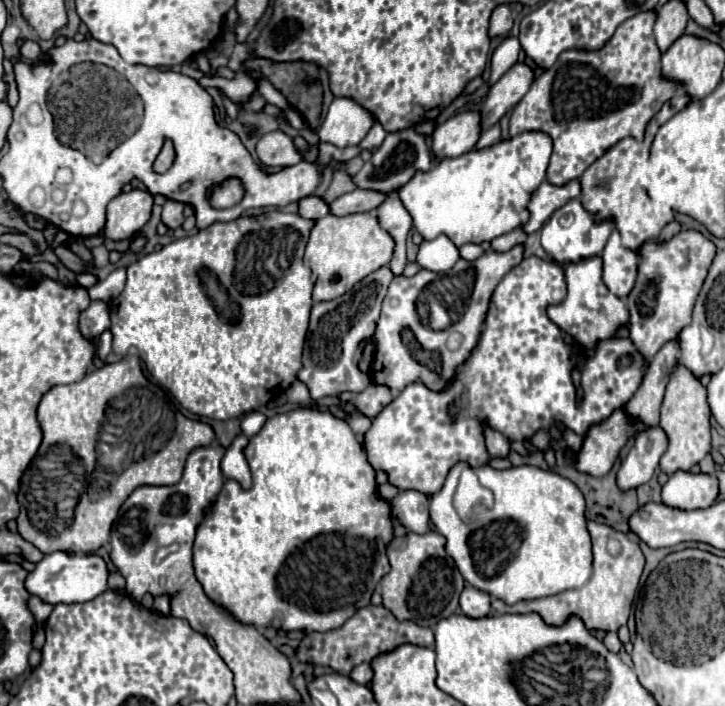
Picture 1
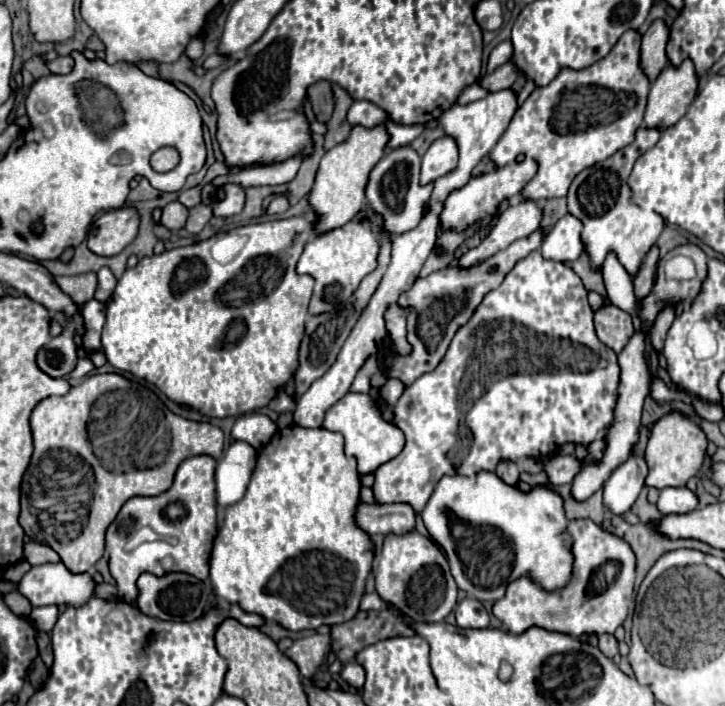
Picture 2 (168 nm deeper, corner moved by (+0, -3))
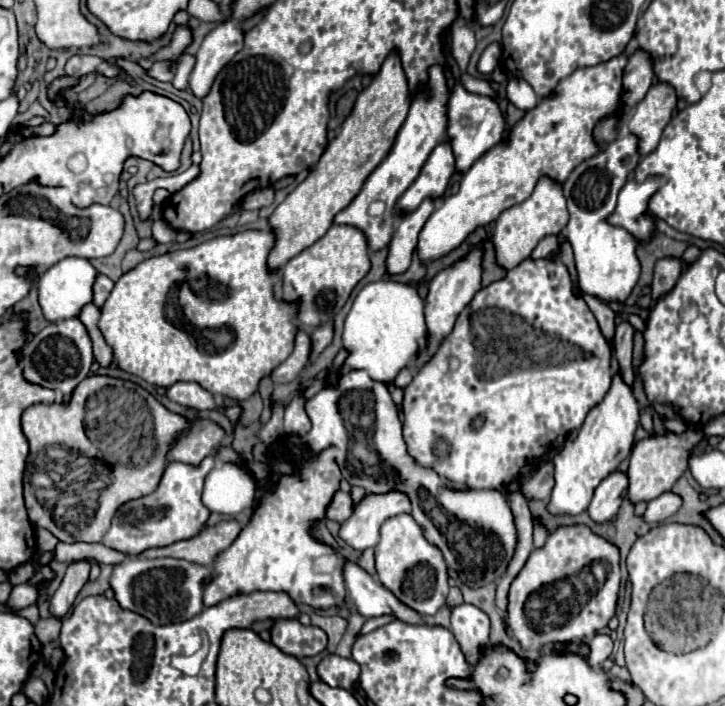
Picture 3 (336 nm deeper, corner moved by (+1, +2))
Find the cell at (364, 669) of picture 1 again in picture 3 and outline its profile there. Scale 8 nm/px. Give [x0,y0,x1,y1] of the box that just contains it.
[318,654,360,690]

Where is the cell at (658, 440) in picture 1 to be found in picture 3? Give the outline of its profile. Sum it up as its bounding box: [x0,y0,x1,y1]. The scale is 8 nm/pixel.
[586,472,628,524]

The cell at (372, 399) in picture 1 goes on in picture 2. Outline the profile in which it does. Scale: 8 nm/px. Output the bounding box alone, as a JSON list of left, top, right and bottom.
[379,379,403,407]

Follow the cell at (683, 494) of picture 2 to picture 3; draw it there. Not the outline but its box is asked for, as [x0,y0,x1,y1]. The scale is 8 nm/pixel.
[644,492,682,524]

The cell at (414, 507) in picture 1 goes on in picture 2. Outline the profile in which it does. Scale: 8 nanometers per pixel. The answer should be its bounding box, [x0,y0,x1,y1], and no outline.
[357,503,415,535]

